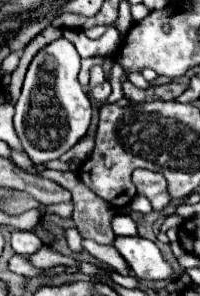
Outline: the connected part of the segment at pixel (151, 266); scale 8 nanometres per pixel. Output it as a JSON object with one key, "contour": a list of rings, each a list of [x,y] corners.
{"contour":[[[116,236],[112,246],[124,256],[140,280],[162,280],[172,274],[170,264],[162,258],[152,240],[140,236]]]}

